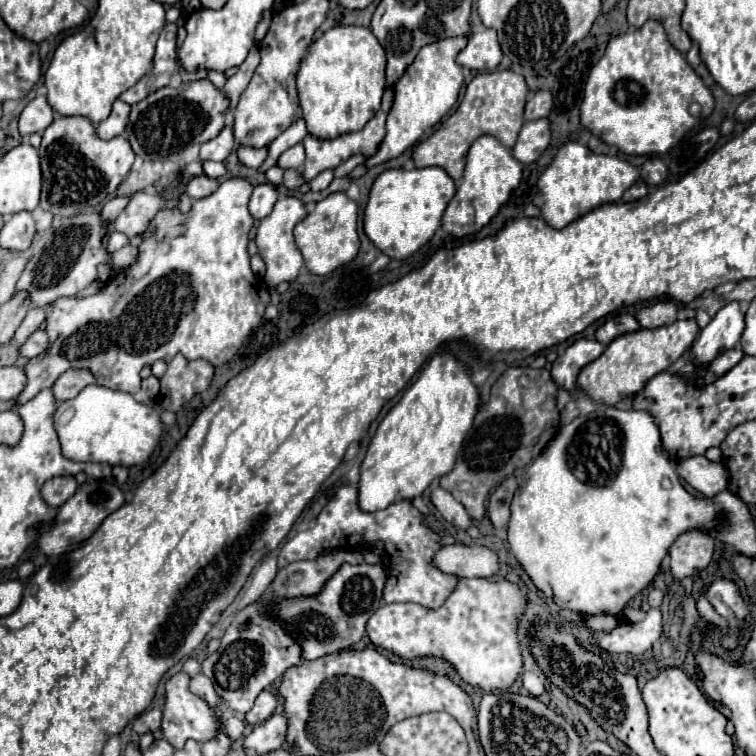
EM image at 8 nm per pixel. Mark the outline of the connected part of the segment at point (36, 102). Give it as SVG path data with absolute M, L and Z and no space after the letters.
M36 96L26 104L26 108L20 114L18 128L20 134L34 134L34 132L44 132L52 124L52 108L46 100L46 96Z

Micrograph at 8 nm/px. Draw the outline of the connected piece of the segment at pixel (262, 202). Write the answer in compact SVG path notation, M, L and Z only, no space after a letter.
M260 184L254 188L250 198L250 214L258 220L266 218L272 212L272 206L278 200L278 188L274 184Z

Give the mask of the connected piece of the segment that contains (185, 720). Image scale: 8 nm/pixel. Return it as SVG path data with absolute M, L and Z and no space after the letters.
M178 672L172 678L168 678L168 682L166 682L166 704L162 710L162 714L164 714L162 716L162 736L174 748L182 748L188 738L206 742L216 736L216 724L214 724L210 706L204 700L200 700L196 694L192 694L188 684L190 684L190 676L186 672Z

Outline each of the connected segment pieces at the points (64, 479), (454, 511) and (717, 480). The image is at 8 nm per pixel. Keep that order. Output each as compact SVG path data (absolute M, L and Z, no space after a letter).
M56 476L44 484L44 500L52 508L58 508L76 492L76 488L78 488L78 484L76 484L74 476Z
M442 488L434 490L432 492L432 504L438 508L442 518L446 522L450 522L452 526L456 526L460 530L468 530L472 526L472 520L468 516L468 512L464 510L464 506L460 502L456 502L452 498L452 494L448 494L446 490L442 490Z
M692 456L676 464L676 472L704 496L714 496L728 486L726 468L720 462L710 462L706 456Z

